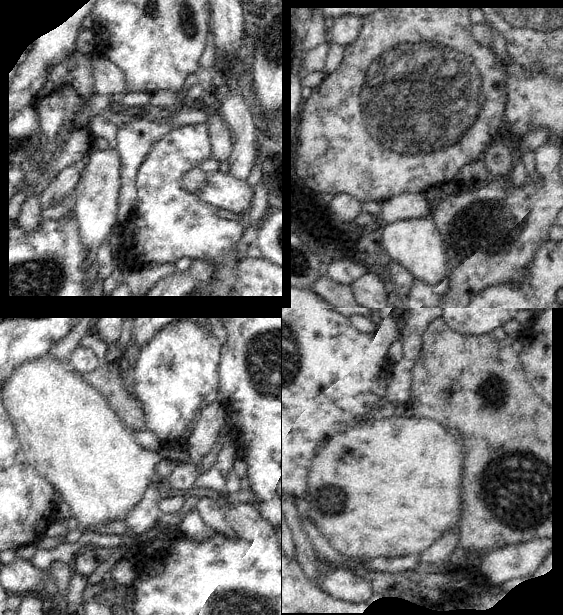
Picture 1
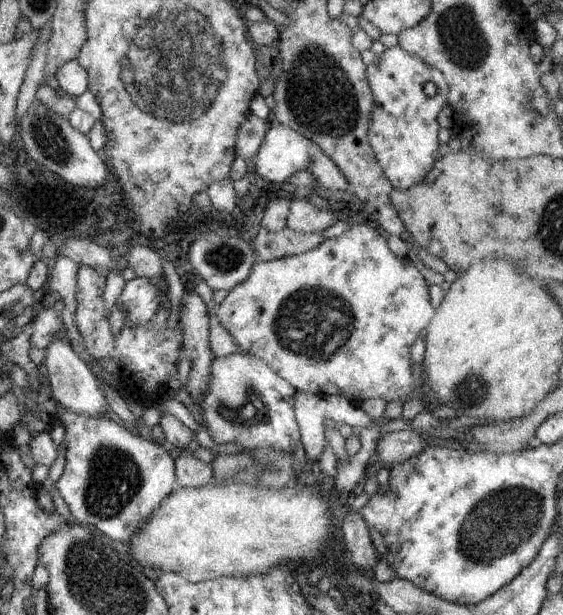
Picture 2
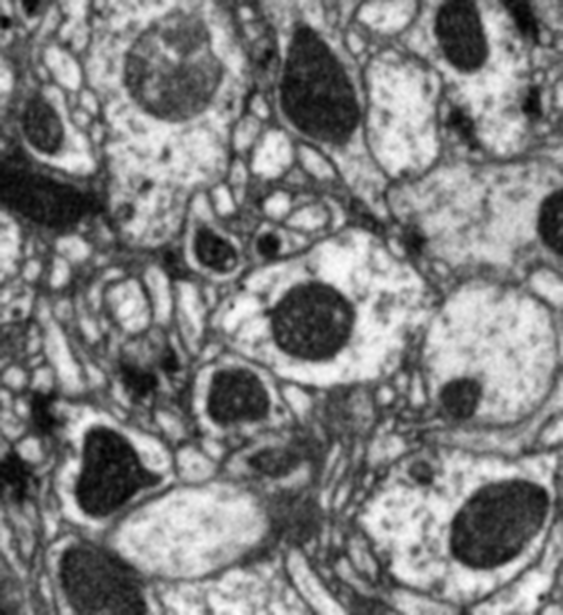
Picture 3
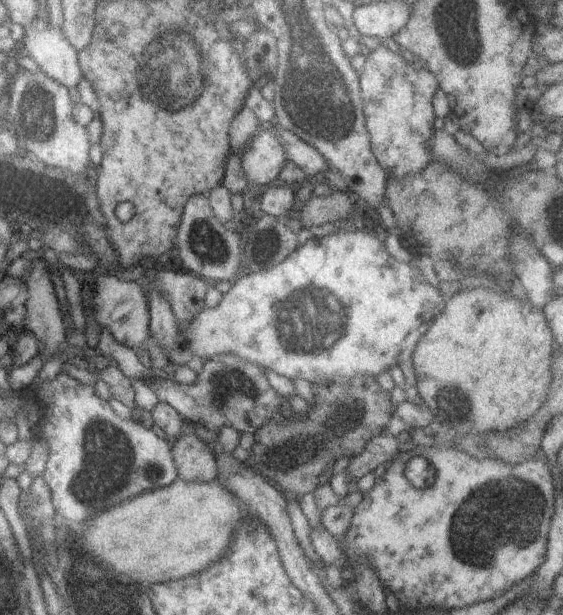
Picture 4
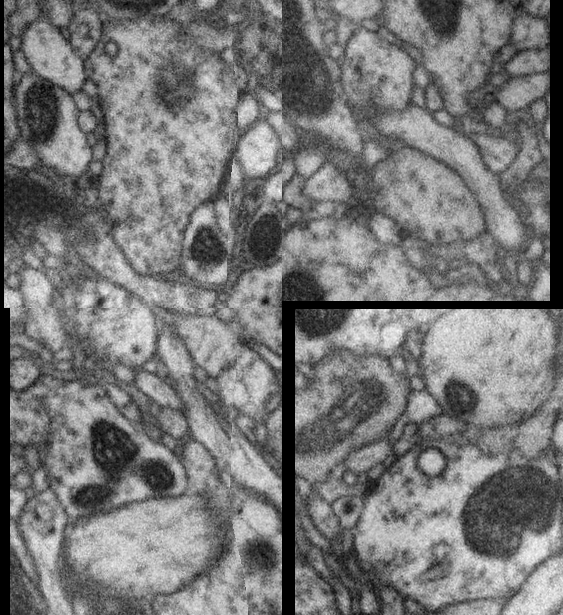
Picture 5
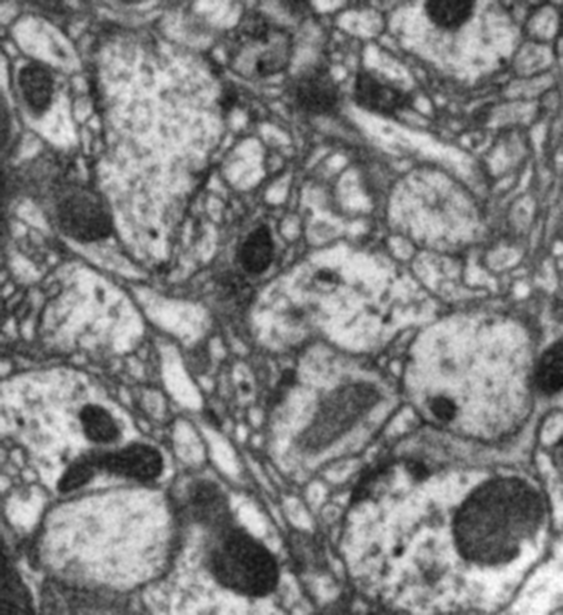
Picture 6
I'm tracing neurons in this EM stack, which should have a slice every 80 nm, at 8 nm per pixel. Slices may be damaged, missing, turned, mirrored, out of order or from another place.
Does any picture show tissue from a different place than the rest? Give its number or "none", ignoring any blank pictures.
none

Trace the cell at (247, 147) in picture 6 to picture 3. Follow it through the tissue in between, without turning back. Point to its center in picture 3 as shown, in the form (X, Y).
(275, 152)

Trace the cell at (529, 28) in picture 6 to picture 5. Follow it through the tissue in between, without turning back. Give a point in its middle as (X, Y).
(539, 1)

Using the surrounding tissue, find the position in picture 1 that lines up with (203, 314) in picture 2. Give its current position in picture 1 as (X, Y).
(231, 247)

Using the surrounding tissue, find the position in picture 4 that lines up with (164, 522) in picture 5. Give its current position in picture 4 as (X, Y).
(154, 511)

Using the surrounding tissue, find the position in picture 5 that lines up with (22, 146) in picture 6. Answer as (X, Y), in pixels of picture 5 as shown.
(27, 157)

